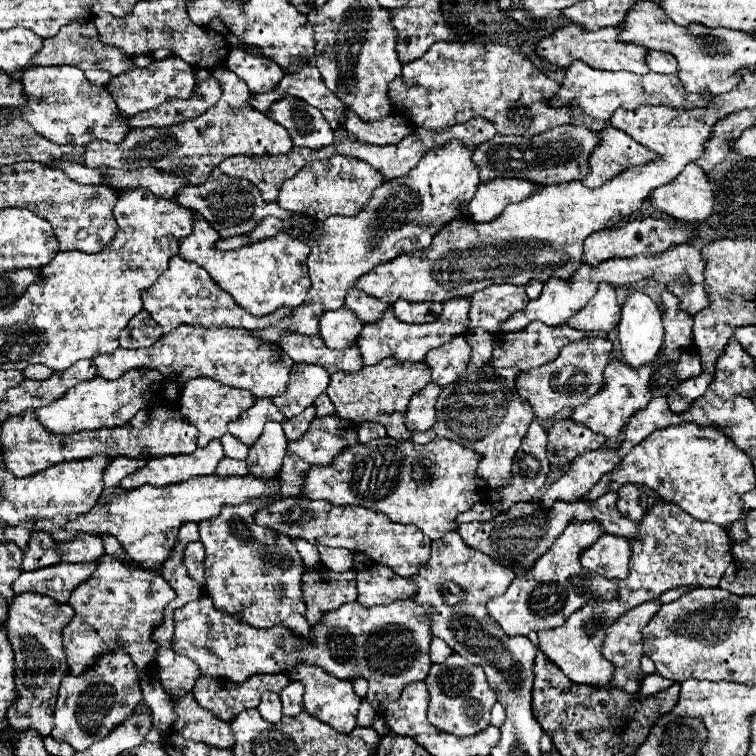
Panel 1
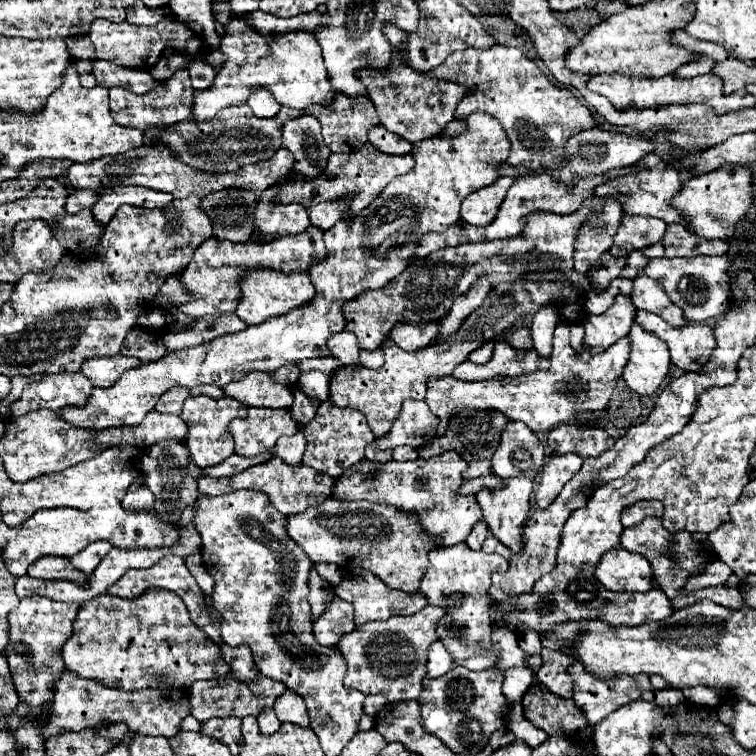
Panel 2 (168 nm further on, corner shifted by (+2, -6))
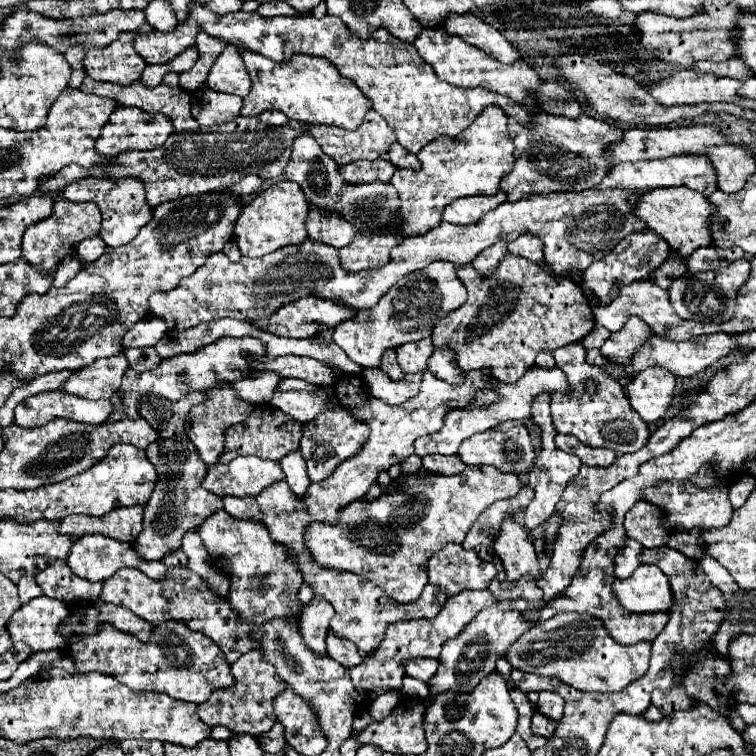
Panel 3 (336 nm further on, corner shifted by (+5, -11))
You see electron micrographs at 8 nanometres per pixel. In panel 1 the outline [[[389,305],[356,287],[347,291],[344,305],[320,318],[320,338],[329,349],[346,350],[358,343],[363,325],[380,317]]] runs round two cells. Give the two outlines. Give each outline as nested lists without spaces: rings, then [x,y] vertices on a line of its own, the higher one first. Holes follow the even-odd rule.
[[[356,287],[348,289],[344,305],[361,319],[363,325],[377,320],[377,317],[380,317],[386,307],[389,306]]]
[[[346,305],[320,318],[320,338],[329,349],[346,350],[358,343],[363,322]]]

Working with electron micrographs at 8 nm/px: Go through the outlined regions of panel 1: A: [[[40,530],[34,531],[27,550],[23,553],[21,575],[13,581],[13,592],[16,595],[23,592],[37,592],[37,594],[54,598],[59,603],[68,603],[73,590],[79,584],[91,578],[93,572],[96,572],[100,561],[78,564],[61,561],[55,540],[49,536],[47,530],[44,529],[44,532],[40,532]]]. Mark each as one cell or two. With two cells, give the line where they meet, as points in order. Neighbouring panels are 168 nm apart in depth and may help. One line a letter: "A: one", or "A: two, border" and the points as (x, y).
A: two, border (62, 561), (38, 570), (22, 571)

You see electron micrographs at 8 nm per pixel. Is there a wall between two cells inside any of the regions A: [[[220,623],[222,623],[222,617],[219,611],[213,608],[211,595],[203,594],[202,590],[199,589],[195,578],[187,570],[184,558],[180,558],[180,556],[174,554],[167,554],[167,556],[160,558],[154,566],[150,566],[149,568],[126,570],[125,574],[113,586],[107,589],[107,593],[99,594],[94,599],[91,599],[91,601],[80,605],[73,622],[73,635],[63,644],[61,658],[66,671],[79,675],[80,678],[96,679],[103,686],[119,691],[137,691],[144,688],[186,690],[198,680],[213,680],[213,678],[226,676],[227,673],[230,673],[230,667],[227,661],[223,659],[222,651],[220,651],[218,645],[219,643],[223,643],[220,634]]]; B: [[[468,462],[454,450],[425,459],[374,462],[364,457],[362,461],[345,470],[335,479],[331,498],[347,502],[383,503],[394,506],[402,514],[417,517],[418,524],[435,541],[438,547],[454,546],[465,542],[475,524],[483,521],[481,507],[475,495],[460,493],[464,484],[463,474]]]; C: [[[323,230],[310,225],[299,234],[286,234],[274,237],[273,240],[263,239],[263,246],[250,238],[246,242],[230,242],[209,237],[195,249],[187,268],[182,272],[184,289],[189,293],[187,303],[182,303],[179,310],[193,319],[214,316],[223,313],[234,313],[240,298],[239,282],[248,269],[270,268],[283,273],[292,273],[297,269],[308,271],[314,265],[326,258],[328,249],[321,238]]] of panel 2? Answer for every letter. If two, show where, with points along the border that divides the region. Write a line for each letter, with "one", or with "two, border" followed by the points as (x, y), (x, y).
A: two, border (106, 593), (134, 598), (150, 588), (174, 592), (186, 606), (189, 617), (217, 644)
B: one
C: one

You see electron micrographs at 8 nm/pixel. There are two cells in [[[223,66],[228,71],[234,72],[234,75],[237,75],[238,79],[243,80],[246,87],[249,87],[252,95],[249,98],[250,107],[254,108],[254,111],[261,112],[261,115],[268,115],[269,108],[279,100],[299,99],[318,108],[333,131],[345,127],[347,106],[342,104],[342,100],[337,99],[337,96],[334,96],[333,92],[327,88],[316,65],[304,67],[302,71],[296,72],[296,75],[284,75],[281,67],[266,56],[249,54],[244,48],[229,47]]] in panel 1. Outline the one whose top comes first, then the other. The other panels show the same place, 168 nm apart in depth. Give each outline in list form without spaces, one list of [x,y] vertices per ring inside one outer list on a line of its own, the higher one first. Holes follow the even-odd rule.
[[[229,47],[223,66],[243,80],[251,95],[273,91],[284,75],[281,67],[274,64],[273,60],[266,56],[249,54],[244,48]]]
[[[316,65],[304,67],[296,75],[283,75],[273,91],[253,94],[249,98],[249,104],[254,111],[268,115],[273,103],[284,99],[299,99],[318,108],[333,131],[345,127],[347,106],[327,88]]]

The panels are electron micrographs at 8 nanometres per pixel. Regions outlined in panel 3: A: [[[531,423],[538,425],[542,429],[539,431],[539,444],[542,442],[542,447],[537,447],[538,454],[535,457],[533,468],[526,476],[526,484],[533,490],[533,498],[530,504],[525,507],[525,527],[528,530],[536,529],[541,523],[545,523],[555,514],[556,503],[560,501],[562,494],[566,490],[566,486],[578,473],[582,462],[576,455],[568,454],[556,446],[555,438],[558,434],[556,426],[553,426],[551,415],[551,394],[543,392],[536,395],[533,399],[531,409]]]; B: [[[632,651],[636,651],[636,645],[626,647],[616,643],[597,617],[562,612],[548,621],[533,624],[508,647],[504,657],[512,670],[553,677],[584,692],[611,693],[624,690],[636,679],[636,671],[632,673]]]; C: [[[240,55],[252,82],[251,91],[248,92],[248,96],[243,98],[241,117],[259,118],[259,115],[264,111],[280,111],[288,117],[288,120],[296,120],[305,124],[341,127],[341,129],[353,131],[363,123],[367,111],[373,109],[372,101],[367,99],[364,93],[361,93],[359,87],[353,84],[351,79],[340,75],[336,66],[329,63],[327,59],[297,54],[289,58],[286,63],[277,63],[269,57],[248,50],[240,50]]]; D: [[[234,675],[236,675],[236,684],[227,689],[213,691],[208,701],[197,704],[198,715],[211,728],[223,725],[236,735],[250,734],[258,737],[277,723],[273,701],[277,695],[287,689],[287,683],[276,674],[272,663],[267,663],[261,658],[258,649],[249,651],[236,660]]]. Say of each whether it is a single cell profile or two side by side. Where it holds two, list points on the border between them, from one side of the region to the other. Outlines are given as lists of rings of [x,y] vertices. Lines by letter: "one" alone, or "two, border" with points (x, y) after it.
A: one
B: one
C: one
D: one

